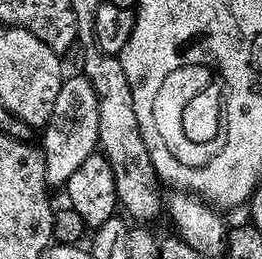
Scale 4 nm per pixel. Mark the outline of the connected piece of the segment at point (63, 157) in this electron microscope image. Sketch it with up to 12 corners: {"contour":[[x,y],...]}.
{"contour":[[64,77],[41,134],[48,187],[99,146],[99,97]]}

